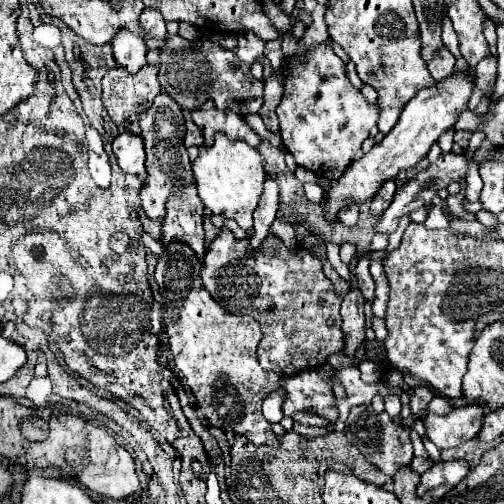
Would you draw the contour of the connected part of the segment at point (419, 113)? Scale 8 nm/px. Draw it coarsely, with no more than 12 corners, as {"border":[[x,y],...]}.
{"border":[[472,74],[420,90],[324,194],[326,220],[416,166],[466,110]]}

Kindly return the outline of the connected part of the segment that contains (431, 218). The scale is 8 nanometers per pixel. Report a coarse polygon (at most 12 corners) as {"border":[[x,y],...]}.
{"border":[[440,206],[428,214],[428,228],[448,228],[450,218]]}

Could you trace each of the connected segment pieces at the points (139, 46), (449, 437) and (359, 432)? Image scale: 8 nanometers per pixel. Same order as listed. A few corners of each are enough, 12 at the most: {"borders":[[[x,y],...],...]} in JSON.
{"borders":[[[120,30],[112,40],[118,66],[138,72],[146,66],[146,44]],[[476,404],[424,418],[424,436],[440,450],[456,448],[480,432]],[[370,406],[350,410],[348,442],[386,476],[414,458],[410,432]]]}

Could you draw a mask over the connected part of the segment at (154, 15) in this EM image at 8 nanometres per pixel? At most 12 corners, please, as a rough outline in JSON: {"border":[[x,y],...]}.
{"border":[[146,8],[140,16],[144,30],[166,38],[166,24],[158,10]]}

